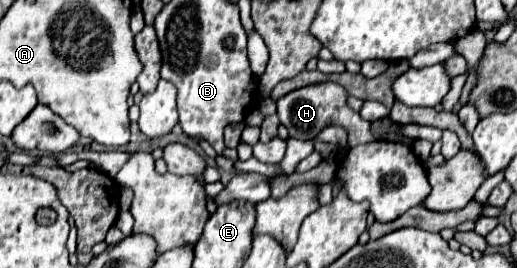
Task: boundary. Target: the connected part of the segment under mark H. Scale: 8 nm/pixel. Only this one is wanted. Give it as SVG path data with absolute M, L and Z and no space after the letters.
M316 84L316 86L300 88L300 90L294 90L294 92L286 94L286 96L282 96L276 102L276 106L278 106L278 116L280 116L282 126L286 126L290 138L296 138L296 140L316 140L318 134L324 128L328 128L328 126L342 126L342 128L348 130L350 146L358 146L358 144L380 140L399 142L407 146L411 145L406 140L372 134L370 122L364 122L358 112L354 112L352 108L348 108L346 100L348 100L348 92L342 86L338 86L338 84Z

